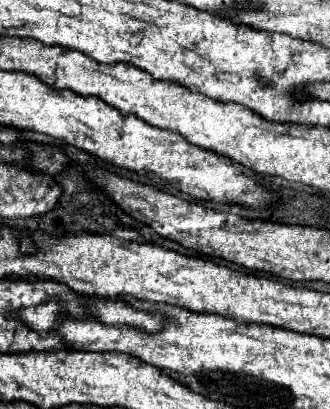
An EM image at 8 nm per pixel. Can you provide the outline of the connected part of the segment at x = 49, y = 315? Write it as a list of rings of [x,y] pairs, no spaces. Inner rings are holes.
[[[43,304],[41,308],[25,308],[21,316],[25,316],[25,320],[29,320],[29,324],[37,328],[37,332],[47,332],[53,324],[53,316],[57,316],[57,304]]]

